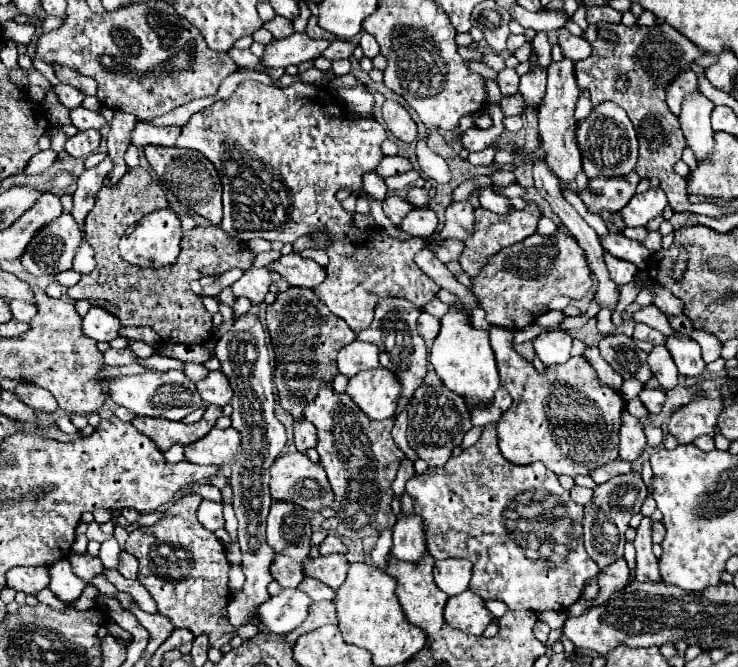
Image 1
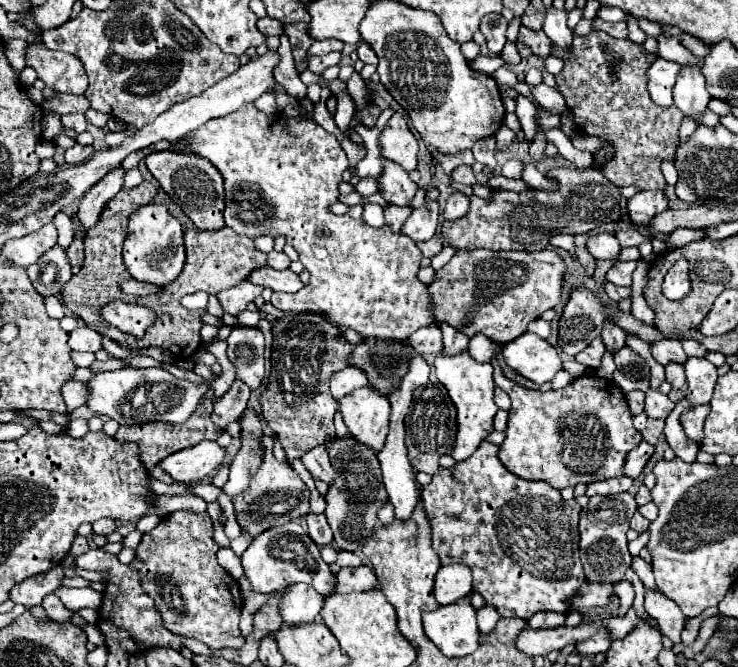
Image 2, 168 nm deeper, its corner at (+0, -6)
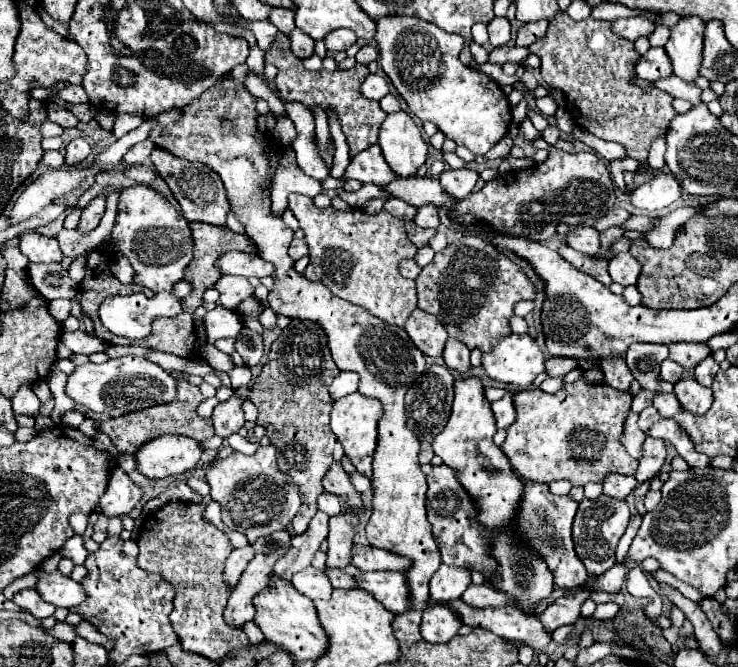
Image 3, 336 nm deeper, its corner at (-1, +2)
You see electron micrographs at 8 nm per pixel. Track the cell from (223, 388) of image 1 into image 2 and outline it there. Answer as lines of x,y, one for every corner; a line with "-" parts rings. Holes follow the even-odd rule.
235,381
223,397
217,397
217,399
215,399
215,409
213,409
213,413
211,413
213,423
215,423
217,427
225,429
227,423
239,419
239,415
241,415
241,413
245,411
245,407
247,407
247,401
249,401
247,385

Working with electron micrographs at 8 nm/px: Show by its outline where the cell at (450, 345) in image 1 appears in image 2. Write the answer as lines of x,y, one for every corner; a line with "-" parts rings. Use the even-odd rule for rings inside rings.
441,351
435,357
433,367
435,367
435,377
447,389
451,401
457,407
457,441
455,441
455,449
451,451
451,455
457,461
463,461
493,431
493,417
499,411
499,407
493,401
493,397
495,397
493,367
491,367
491,363
475,361
469,355
469,351
461,351
461,353
455,353
455,355
447,355
445,351

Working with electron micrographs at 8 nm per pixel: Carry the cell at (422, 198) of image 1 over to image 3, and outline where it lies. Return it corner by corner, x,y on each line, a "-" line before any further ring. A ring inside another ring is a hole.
372,145
364,149
360,155
352,157
344,171
344,179
358,179
362,183
374,183
374,185
384,185
396,179
396,173
388,167
384,161
384,155
378,145

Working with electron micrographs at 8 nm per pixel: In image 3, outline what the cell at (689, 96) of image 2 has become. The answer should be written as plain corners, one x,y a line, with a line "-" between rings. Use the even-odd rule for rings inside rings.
696,15
680,17
680,21
670,29
670,39
666,43
666,53
674,65
674,75
686,83
694,83
700,69
700,45
704,39
704,21

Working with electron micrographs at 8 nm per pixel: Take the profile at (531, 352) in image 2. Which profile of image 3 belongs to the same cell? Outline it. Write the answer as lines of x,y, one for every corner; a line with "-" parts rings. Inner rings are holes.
506,335
490,353
482,357
484,373
498,381
518,387
528,387
536,375
544,373
544,353
528,335

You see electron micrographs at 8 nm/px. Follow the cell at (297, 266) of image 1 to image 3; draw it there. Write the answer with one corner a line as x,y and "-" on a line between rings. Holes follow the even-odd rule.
228,251
222,253
216,261
216,269
222,275
240,275
240,277
270,277
272,267
268,261
260,259
256,253

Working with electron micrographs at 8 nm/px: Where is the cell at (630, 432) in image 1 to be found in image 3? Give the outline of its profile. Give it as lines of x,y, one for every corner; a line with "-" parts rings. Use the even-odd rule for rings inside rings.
646,437
646,441
644,441
644,451
646,451
646,455
640,459
638,471
636,471
636,475
634,475
638,483
656,477
658,471
660,471
660,467
662,467
664,461
666,461
666,443
664,443
662,439

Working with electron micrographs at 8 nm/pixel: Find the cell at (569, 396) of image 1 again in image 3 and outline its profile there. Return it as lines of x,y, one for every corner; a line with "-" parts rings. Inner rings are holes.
578,379
554,395
534,389
520,391
514,399
518,415
516,423
508,427
502,451
526,481
552,483
566,479
574,487
582,487
588,481
602,483
610,473
636,473
638,461
618,441
632,405
630,393
616,391
608,385
588,385

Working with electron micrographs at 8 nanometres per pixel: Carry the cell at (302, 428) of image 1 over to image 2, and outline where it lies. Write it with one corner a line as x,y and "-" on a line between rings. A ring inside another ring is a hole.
317,445
317,447
313,447
311,451
307,451
307,453
301,457
301,461
303,461
303,465
305,465
315,477
319,477
319,479
325,481
325,483
331,483
335,471
333,471
333,467
331,467
329,453
327,453
325,445

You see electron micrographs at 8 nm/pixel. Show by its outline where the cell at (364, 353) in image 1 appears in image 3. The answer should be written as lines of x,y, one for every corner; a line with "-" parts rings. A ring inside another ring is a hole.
340,373
340,375
332,381
332,385
330,385
328,391
330,391
330,397
332,397
334,401
338,401
338,399
354,393
356,389
358,389
358,375
356,375
356,373

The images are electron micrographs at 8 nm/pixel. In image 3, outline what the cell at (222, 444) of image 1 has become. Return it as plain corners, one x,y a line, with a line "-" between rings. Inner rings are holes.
160,435
134,453
136,471
148,479
178,477
194,469
202,449
198,441
182,435

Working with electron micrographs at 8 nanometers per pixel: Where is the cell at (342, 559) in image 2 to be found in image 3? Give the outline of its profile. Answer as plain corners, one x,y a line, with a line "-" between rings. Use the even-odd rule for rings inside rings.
352,547
352,565
362,571
408,571
412,567
412,559
376,549
376,547

